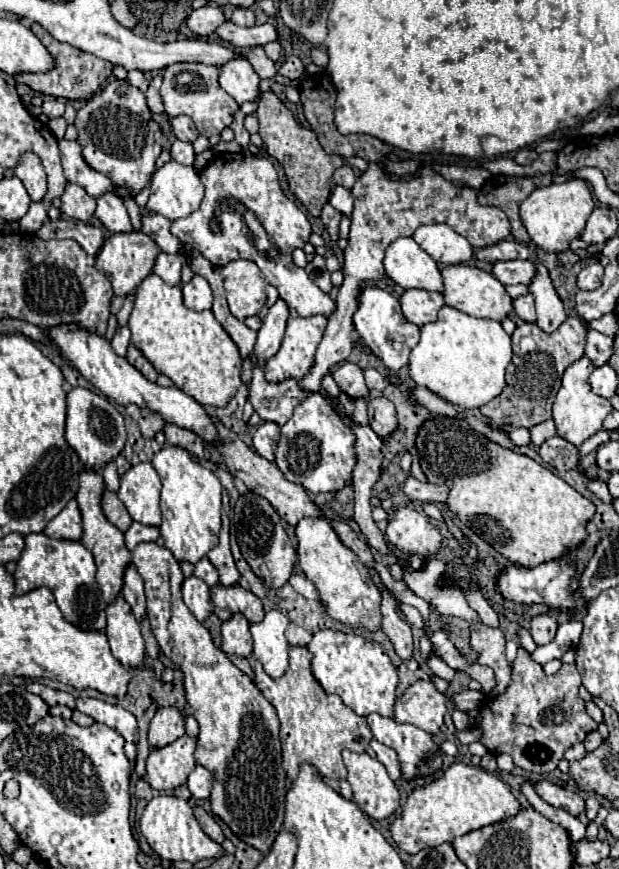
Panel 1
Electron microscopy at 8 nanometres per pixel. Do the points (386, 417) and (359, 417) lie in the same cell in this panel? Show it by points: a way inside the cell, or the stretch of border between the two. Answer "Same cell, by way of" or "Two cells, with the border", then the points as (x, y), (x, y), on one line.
Two cells, with the border (368, 400), (367, 413), (369, 418), (369, 424)

